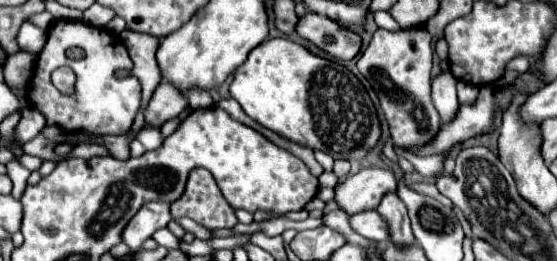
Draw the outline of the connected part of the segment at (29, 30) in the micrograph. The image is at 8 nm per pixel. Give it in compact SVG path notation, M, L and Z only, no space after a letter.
M24 22L22 28L20 28L20 34L18 34L18 44L22 50L30 52L30 54L38 54L42 50L46 42L46 32L36 28L34 24L30 22Z

